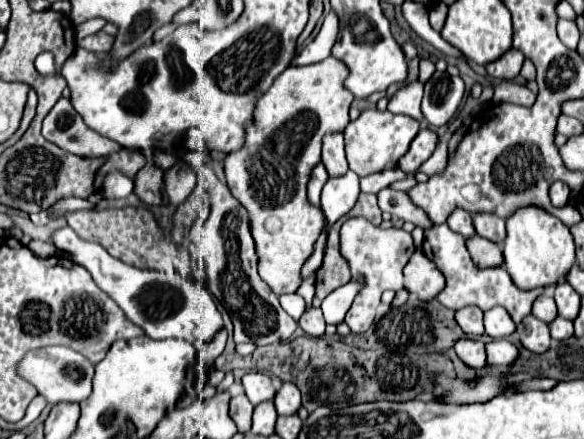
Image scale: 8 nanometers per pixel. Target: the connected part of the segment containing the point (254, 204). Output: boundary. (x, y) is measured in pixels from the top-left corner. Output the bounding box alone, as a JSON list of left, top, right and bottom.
[224,57,354,295]

